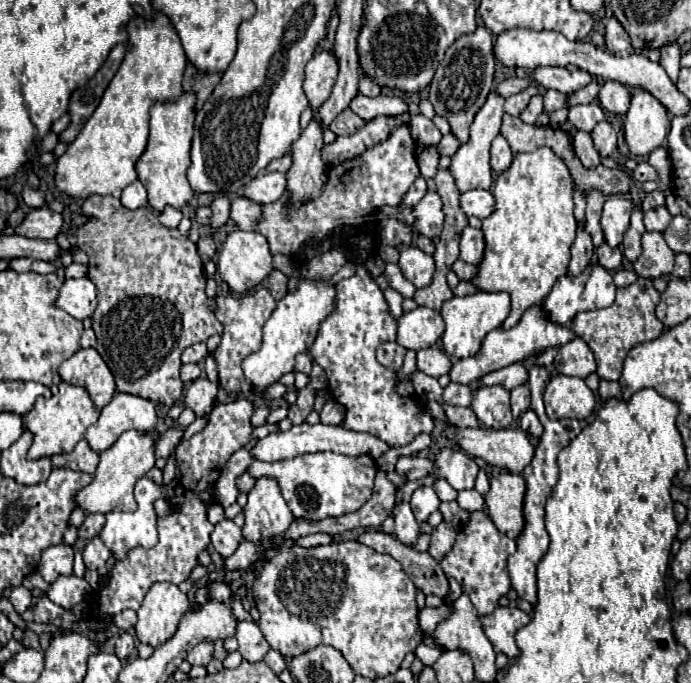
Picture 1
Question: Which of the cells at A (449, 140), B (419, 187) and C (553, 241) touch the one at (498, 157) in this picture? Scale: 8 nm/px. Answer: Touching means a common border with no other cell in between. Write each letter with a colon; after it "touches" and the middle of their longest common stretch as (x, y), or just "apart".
A: apart
B: apart
C: touches (507, 167)

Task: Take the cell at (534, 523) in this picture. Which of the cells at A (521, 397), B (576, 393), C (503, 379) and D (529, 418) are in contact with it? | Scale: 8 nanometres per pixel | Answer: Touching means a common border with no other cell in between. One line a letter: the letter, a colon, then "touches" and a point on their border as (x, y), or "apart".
A: touches (530, 393)
B: touches (547, 414)
C: touches (528, 374)
D: touches (539, 420)

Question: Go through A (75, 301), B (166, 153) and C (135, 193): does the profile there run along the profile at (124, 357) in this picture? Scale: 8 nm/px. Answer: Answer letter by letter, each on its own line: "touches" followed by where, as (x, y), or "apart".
A: touches (95, 292)
B: touches (153, 209)
C: touches (130, 208)

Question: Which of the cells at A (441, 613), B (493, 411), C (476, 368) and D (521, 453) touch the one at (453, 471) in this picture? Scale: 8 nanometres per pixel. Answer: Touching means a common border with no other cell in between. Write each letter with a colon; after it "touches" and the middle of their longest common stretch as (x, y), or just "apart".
A: apart
B: apart
C: apart
D: touches (466, 452)

